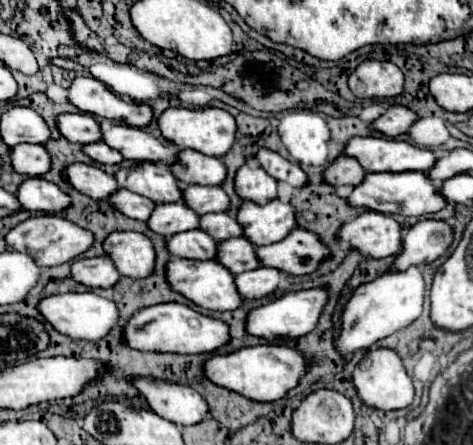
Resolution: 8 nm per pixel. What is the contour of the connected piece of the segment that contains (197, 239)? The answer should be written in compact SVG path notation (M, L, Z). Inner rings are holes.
M187 230L169 238L169 252L177 258L213 260L217 256L219 242L203 230Z

